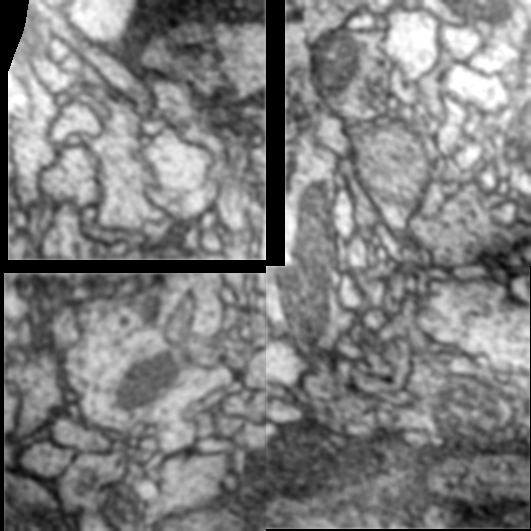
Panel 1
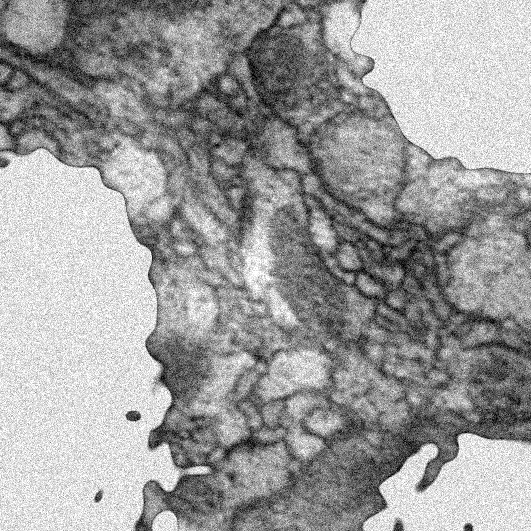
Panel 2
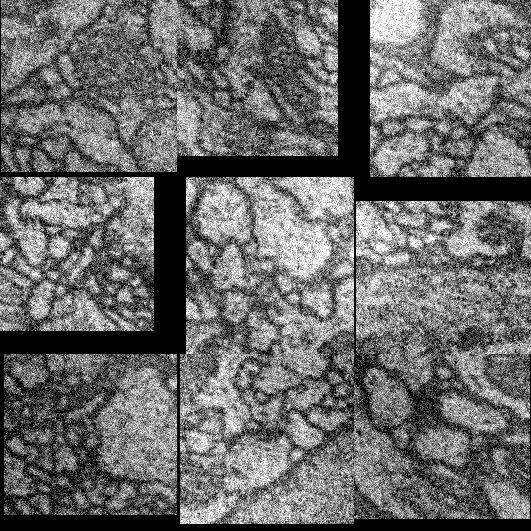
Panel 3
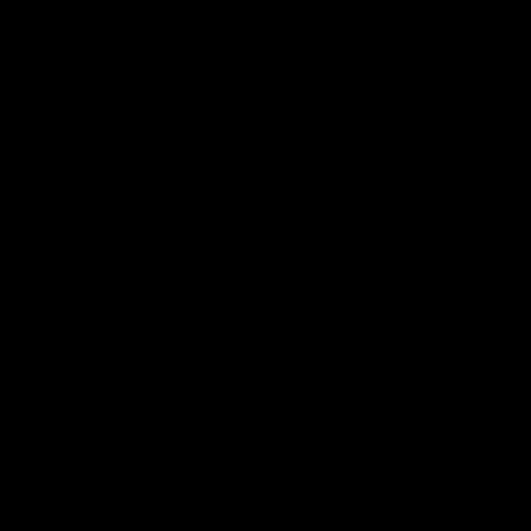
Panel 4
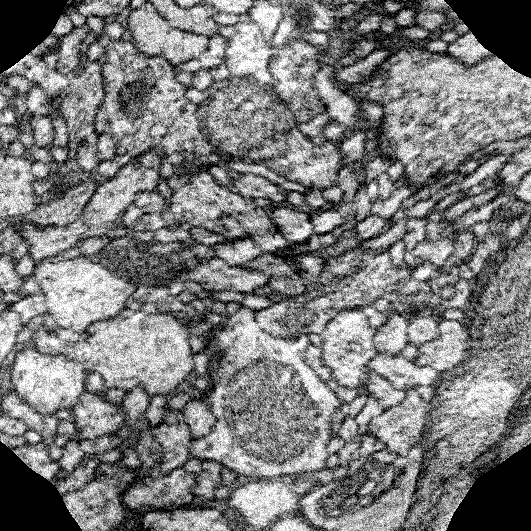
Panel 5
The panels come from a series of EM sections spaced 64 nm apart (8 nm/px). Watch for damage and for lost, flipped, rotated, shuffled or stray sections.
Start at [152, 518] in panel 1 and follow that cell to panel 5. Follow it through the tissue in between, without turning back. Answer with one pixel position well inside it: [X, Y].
[399, 426]

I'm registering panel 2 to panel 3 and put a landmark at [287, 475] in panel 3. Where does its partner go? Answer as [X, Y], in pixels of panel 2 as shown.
[284, 483]

